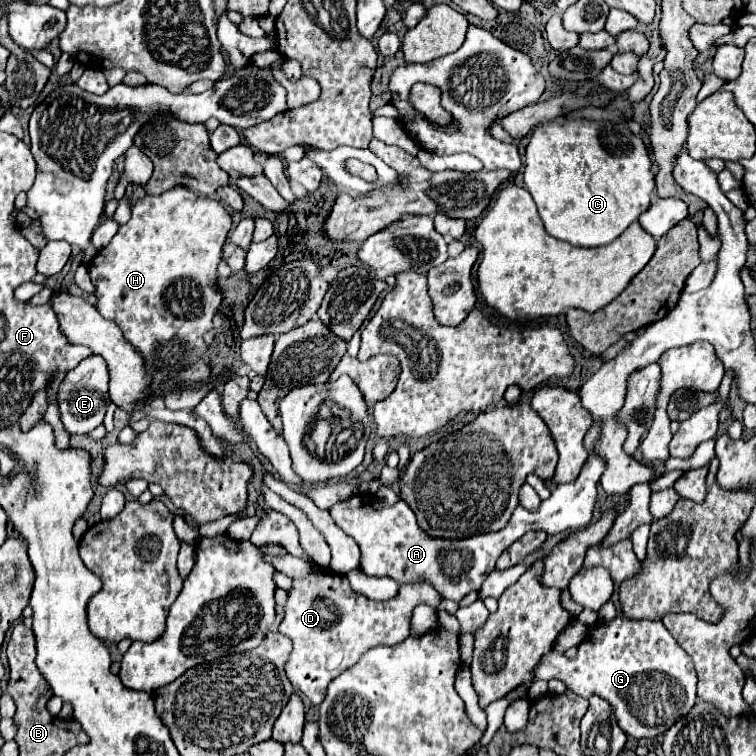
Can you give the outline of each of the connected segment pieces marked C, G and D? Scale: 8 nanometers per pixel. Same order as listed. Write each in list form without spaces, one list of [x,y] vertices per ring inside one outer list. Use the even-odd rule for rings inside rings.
[[[557,120],[557,122],[547,122],[543,126],[537,126],[533,130],[531,142],[527,144],[525,186],[537,204],[545,230],[557,240],[565,240],[573,246],[583,246],[583,248],[595,248],[613,242],[639,216],[641,216],[639,224],[655,240],[665,236],[675,224],[687,218],[687,204],[679,202],[677,198],[665,198],[665,200],[655,198],[653,204],[649,206],[655,188],[655,174],[651,170],[651,158],[647,154],[647,146],[641,140],[641,136],[631,134],[627,126],[615,122],[589,122],[589,120],[559,122]]]
[[[621,614],[609,624],[597,622],[578,646],[577,656],[567,660],[551,650],[535,666],[533,682],[561,680],[583,698],[599,694],[615,708],[617,722],[627,736],[657,738],[683,718],[697,698],[697,674],[687,652],[667,632],[663,622],[625,620]]]
[[[333,572],[293,582],[285,604],[285,618],[279,626],[279,632],[289,636],[293,642],[293,652],[285,664],[287,678],[315,706],[319,706],[325,698],[327,684],[347,668],[355,666],[367,650],[385,644],[391,646],[409,636],[411,610],[417,604],[439,608],[441,600],[443,598],[435,586],[427,580],[401,584],[397,596],[383,602],[369,600],[367,596],[355,592],[347,584],[345,576]]]

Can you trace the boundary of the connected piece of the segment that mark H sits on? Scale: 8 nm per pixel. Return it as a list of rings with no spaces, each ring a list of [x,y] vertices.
[[[171,188],[159,196],[141,198],[131,208],[131,220],[117,230],[113,240],[89,264],[97,298],[95,308],[103,318],[117,322],[125,340],[143,356],[151,376],[149,392],[165,396],[183,390],[179,386],[203,386],[211,378],[211,366],[205,362],[209,344],[203,336],[213,330],[213,316],[223,302],[217,286],[217,266],[229,230],[231,216],[217,200],[201,198],[191,194],[191,190]]]

